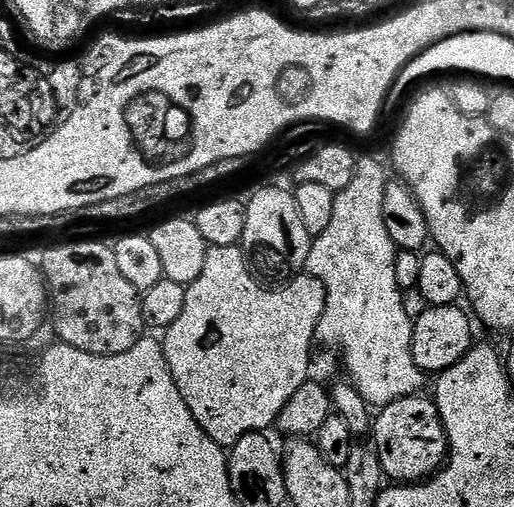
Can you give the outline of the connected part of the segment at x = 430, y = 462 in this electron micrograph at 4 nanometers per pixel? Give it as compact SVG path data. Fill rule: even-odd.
M419 393L392 401L381 408L373 420L372 445L380 457L383 474L391 482L402 485L423 482L437 474L449 456L449 443L438 404L433 398L425 399L424 396Z

